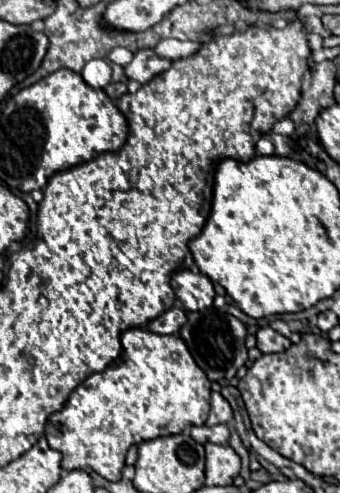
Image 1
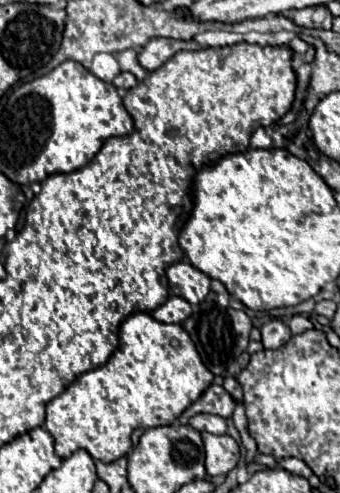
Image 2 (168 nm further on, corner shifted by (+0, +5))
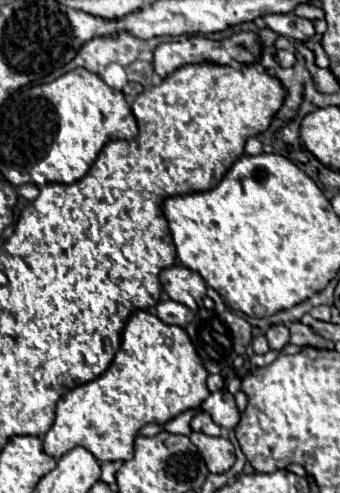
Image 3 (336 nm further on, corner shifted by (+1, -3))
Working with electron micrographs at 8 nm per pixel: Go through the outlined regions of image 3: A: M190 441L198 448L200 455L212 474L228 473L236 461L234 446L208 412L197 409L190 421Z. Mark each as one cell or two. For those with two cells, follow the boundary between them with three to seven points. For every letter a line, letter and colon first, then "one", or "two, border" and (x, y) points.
A: two, border (191, 431), (200, 431), (213, 436), (224, 434)

